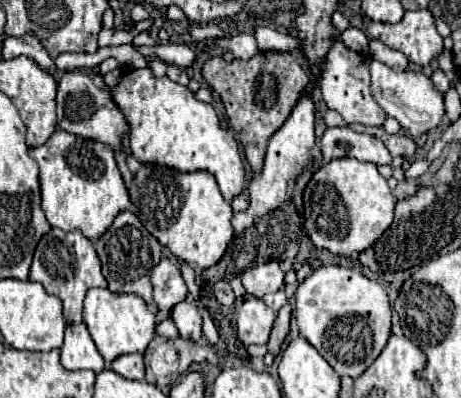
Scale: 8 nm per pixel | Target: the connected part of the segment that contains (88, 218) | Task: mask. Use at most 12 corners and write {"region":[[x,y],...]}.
{"region":[[56,129],[30,155],[52,227],[96,241],[128,209],[110,145]]}

